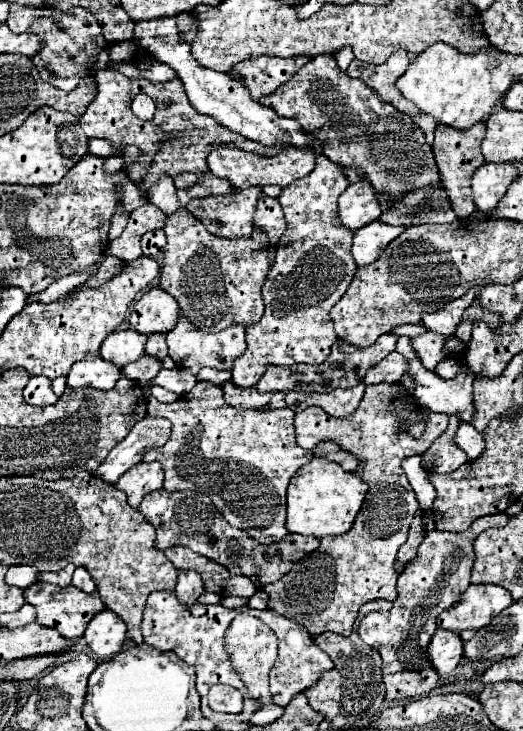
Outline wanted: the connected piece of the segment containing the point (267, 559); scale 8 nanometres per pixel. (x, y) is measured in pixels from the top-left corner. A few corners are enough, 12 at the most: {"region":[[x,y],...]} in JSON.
{"region":[[198,492],[146,494],[156,548],[186,546],[264,588],[318,548],[258,544]]}

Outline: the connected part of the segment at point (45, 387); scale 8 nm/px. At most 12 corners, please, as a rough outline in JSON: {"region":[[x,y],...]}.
{"region":[[34,376],[24,388],[28,404],[54,404],[48,378]]}

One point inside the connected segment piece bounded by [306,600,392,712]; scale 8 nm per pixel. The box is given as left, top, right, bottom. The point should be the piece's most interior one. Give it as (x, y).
(357, 673)

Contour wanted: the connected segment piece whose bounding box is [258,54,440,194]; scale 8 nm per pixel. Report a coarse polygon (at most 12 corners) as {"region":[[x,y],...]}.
{"region":[[332,54],[258,102],[380,194],[440,186],[414,120]]}

